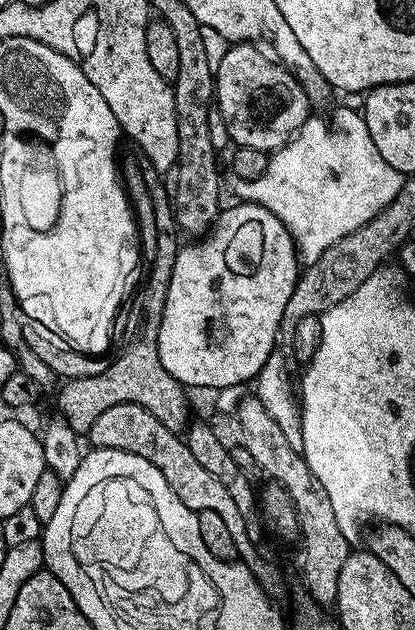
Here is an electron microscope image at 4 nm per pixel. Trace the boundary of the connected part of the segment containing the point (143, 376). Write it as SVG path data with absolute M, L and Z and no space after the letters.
M143 166L142 183L146 186L146 195L150 198L150 207L154 210L154 264L150 267L150 276L146 279L146 284L139 289L129 300L128 309L130 312L126 315L126 344L122 347L122 352L116 357L110 359L110 364L103 372L96 373L95 376L82 376L79 379L65 380L58 391L58 407L61 418L72 430L79 433L89 433L92 425L96 422L96 417L100 417L100 413L112 409L112 405L124 405L131 403L132 405L140 405L148 413L152 413L152 417L156 417L156 421L160 421L160 425L168 425L168 429L179 433L185 432L188 424L192 419L192 410L189 401L186 399L187 388L183 384L176 381L176 377L172 377L172 373L168 373L168 369L164 369L164 365L160 361L160 353L158 352L158 334L160 333L160 321L164 317L164 305L168 297L168 285L172 281L172 265L176 265L176 257L180 246L180 232L177 223L174 222L174 205L172 202L171 192L167 191L163 176L158 170L152 166Z

